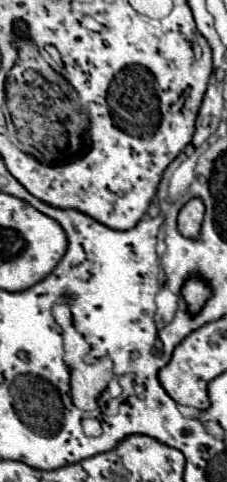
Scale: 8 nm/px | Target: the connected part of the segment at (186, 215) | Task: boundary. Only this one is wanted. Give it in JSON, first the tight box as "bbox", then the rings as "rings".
{"bbox":[179,198,205,238],"rings":[[[191,198],[179,212],[179,232],[185,238],[199,238],[205,206],[199,198]]]}

